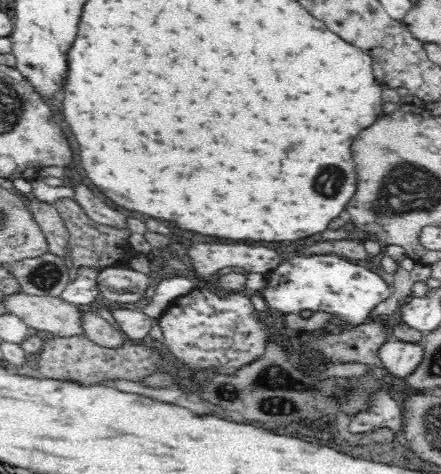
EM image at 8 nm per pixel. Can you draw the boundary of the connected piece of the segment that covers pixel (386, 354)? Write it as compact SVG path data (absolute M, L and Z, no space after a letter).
M395 338L381 348L379 356L385 366L385 376L393 374L397 378L403 378L421 364L421 360L425 356L425 346L421 346L421 340L407 342L407 340Z

